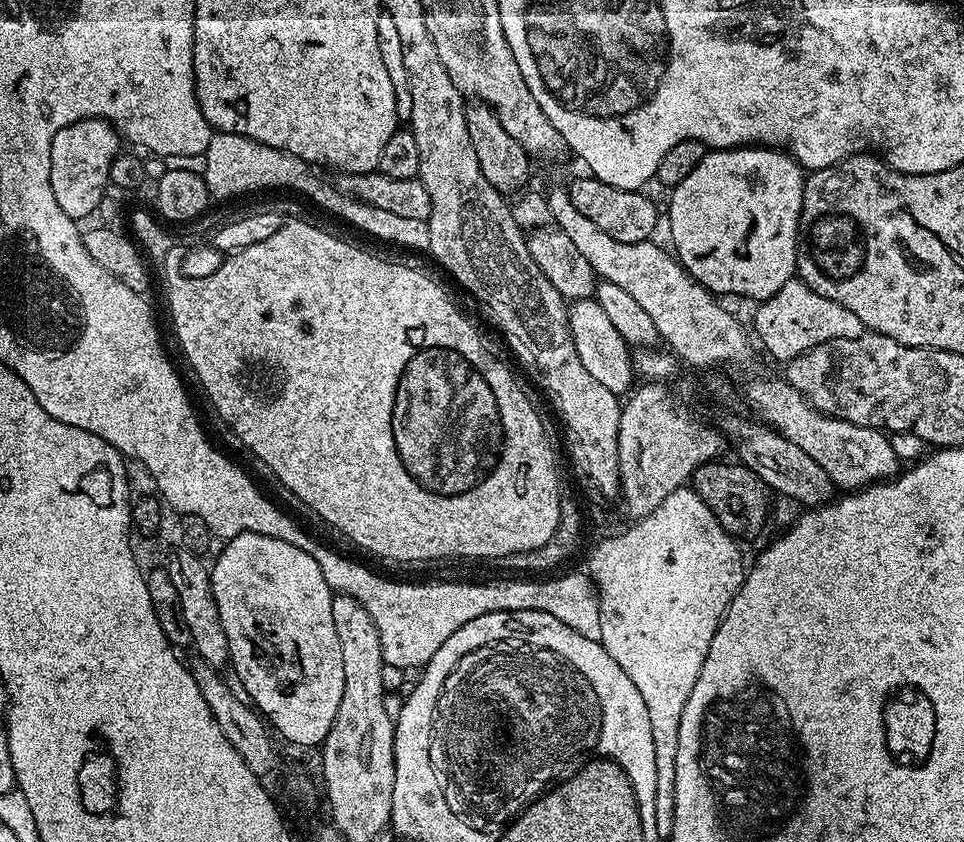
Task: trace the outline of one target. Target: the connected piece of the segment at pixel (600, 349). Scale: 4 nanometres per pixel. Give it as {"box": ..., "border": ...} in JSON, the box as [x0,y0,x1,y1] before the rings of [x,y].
{"box":[568,298,634,398],"border":[[[595,298],[571,301],[568,304],[568,325],[574,338],[574,350],[578,350],[578,358],[582,358],[582,366],[586,366],[586,371],[617,398],[631,393],[634,388],[633,349],[618,334],[617,328],[610,322],[598,301]]]}

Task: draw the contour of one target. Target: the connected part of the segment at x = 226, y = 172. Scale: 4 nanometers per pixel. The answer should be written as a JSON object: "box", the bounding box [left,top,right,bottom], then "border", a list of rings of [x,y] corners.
{"box":[203,132,430,250],"border":[[[216,132],[210,138],[210,142],[204,145],[203,154],[206,156],[206,170],[203,174],[204,181],[206,182],[209,193],[211,193],[215,199],[217,196],[217,198],[220,200],[228,200],[231,198],[231,196],[244,196],[247,194],[247,192],[264,192],[267,190],[267,188],[293,188],[294,191],[301,192],[301,194],[304,196],[309,196],[309,198],[312,199],[318,207],[325,208],[326,211],[333,212],[333,214],[336,216],[341,216],[341,218],[344,219],[346,223],[353,224],[353,226],[356,227],[358,231],[365,232],[366,235],[373,236],[373,238],[376,240],[385,240],[386,243],[397,244],[397,246],[400,248],[421,248],[421,250],[427,249],[428,243],[430,242],[430,230],[428,229],[428,222],[426,220],[419,220],[418,218],[402,218],[399,214],[390,214],[387,212],[387,210],[378,210],[374,206],[363,204],[361,200],[354,200],[351,196],[341,192],[339,187],[332,186],[332,188],[328,188],[327,182],[324,181],[322,177],[315,176],[315,174],[311,172],[313,169],[310,167],[309,161],[298,158],[289,152],[278,150],[274,146],[266,146],[262,142],[254,142],[250,138],[239,136],[238,134],[230,134],[229,132]]]}

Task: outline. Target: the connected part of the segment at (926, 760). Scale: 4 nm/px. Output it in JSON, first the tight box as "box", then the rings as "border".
{"box":[880,680,940,772],"border":[[[900,680],[900,684],[892,684],[892,688],[884,692],[884,700],[880,700],[880,736],[884,736],[884,756],[888,756],[888,764],[892,764],[896,772],[924,772],[924,768],[932,764],[936,736],[940,736],[940,712],[936,712],[932,696],[928,696],[916,680]]]}

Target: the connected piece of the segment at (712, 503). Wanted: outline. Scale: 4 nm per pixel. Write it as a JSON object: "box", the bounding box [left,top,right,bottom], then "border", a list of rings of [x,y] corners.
{"box":[690,463,770,541],"border":[[[720,463],[698,466],[698,470],[694,470],[692,475],[690,487],[696,491],[698,498],[702,498],[702,502],[706,502],[706,506],[710,506],[714,518],[726,529],[729,536],[741,541],[752,540],[763,530],[764,523],[768,520],[770,489],[760,481],[758,474],[754,474],[744,464]]]}

